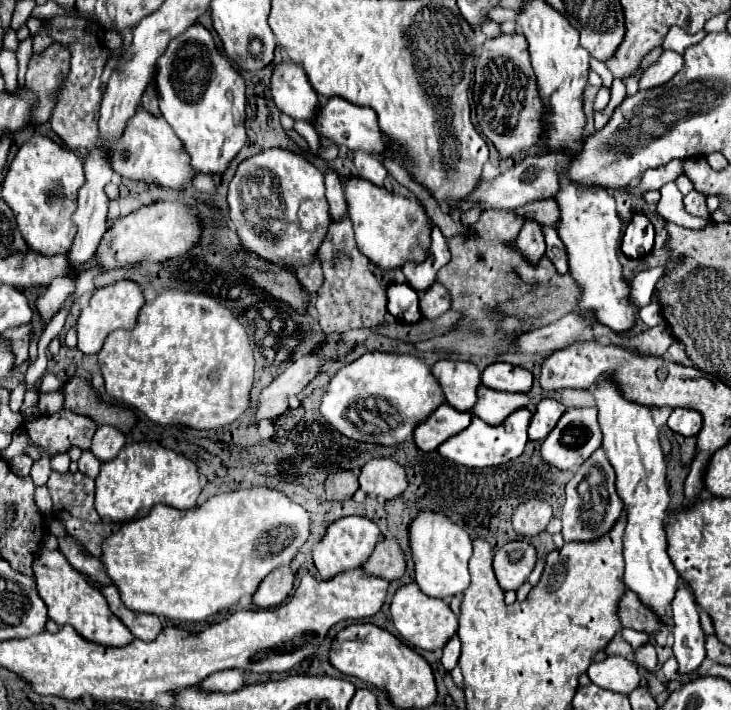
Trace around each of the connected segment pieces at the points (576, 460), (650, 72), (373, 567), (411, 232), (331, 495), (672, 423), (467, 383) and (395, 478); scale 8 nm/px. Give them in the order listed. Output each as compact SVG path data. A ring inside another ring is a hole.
M582 407L582 409L568 409L564 417L558 421L558 425L550 431L550 435L542 441L540 457L550 467L568 471L580 467L598 447L602 441L600 425L598 425L598 413L594 407Z
M664 51L660 55L660 59L644 71L644 75L640 79L640 89L652 89L652 87L658 87L658 85L670 81L682 69L682 63L684 63L684 59L680 53Z
M386 537L384 541L380 541L376 545L374 553L370 555L370 559L366 561L366 565L362 565L362 571L366 575L382 577L386 581L402 577L404 569L406 569L404 555L402 555L400 545L394 537Z
M348 177L344 181L344 195L348 203L348 217L352 219L356 231L358 249L370 261L374 261L382 269L394 269L402 267L406 261L426 259L426 249L430 247L430 219L424 213L424 223L422 223L422 207L418 203L398 197L386 191L384 187L376 187L374 183L360 177Z
M336 471L326 479L326 495L330 501L342 501L350 499L358 489L358 477L354 471Z
M674 409L668 417L668 427L680 435L698 435L702 429L702 415L692 409Z
M440 359L432 367L432 375L440 381L446 403L458 411L470 411L476 403L480 371L468 361Z
M388 457L370 459L360 471L360 489L366 495L394 499L404 493L406 485L404 469Z

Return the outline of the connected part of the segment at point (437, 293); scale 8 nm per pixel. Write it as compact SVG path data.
M436 281L434 289L426 289L420 293L420 313L426 319L436 319L450 309L450 295L448 291Z

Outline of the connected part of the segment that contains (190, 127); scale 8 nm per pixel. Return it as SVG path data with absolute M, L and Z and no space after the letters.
M202 23L190 25L182 35L174 37L166 51L156 61L156 91L160 95L162 117L170 123L174 133L182 139L192 157L192 167L200 173L224 173L228 163L246 145L246 81L238 69L216 49L210 31Z

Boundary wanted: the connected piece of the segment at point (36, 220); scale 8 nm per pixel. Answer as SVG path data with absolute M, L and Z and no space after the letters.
M34 135L18 149L2 181L2 199L14 211L18 229L32 251L42 255L56 255L72 245L76 233L72 215L82 183L82 159L50 137Z

